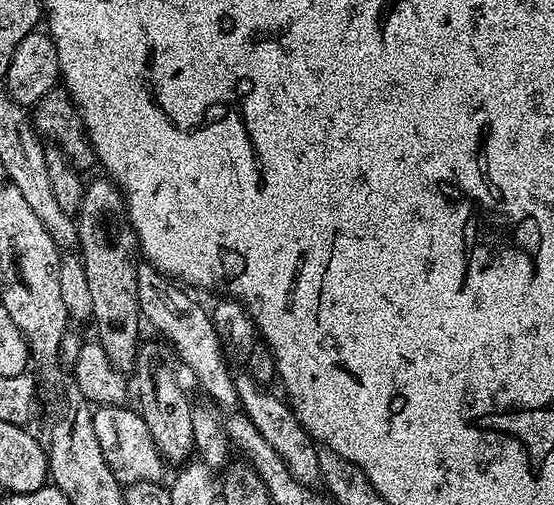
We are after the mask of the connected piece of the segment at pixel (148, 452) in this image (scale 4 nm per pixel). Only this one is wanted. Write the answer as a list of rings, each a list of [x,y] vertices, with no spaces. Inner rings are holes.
[[[103,405],[93,409],[95,439],[99,439],[103,459],[107,459],[111,475],[115,475],[115,479],[120,481],[122,486],[128,487],[148,481],[160,482],[165,469],[167,470],[167,462],[159,447],[155,447],[155,439],[151,431],[147,431],[147,423],[143,423],[140,412],[136,408],[129,408],[122,405]]]

